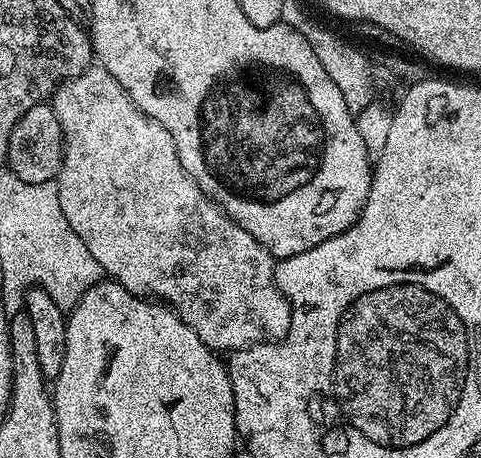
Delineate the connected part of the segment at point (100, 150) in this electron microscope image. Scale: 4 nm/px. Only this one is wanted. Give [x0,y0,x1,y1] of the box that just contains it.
[51,67,293,351]

